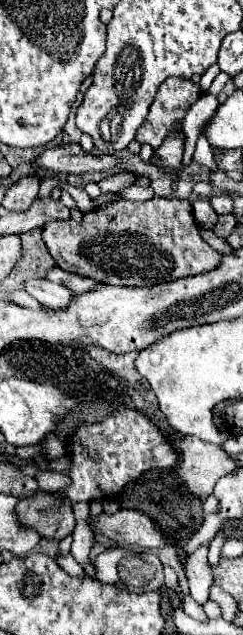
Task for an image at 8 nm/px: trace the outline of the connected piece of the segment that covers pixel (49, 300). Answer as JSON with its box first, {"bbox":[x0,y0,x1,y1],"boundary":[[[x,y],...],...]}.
{"bbox":[26,279,74,309],"boundary":[[[32,279],[26,283],[26,291],[38,299],[42,305],[52,309],[66,309],[74,297],[70,289],[66,289],[60,283],[52,283],[46,279]]]}

